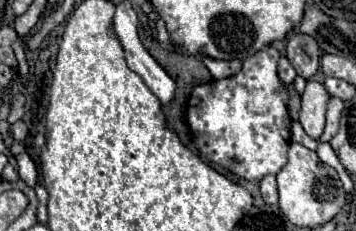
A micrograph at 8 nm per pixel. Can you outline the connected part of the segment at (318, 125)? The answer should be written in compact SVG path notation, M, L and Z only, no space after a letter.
M307 80L307 88L301 94L301 112L299 112L299 122L303 130L313 138L319 140L325 128L325 112L327 112L327 102L329 102L329 92L325 86L317 80Z

